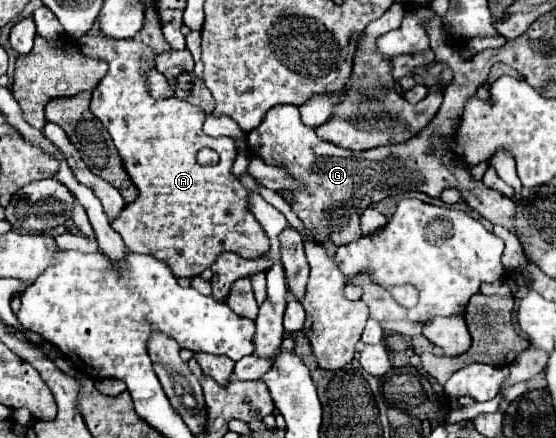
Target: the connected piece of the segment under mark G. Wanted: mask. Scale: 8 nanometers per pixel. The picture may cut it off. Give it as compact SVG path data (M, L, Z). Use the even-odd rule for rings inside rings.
M275 105L275 109L267 111L261 125L257 125L251 135L247 133L247 145L253 155L263 157L263 161L269 165L285 167L305 185L305 189L293 193L291 207L305 223L313 241L331 237L337 247L347 245L361 237L359 215L363 209L373 205L373 201L407 191L421 191L429 197L441 197L445 189L457 189L461 199L481 217L513 231L513 215L517 209L515 203L509 197L503 197L499 191L487 189L481 181L475 181L471 169L451 165L451 153L429 153L431 145L427 145L427 129L399 145L351 151L319 139L311 127L299 121L299 107Z

